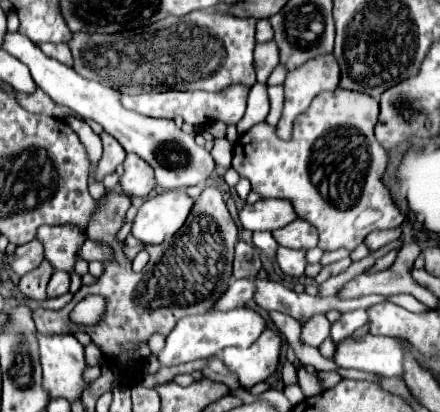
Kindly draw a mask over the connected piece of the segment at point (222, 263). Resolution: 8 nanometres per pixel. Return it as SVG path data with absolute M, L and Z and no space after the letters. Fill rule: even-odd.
M206 187L202 195L196 199L192 213L188 221L182 225L182 229L172 235L162 245L148 247L150 261L146 267L136 273L132 269L130 259L124 253L124 242L118 241L118 231L125 222L126 212L132 205L130 195L118 193L118 191L106 191L100 199L100 209L92 215L92 221L88 223L88 235L94 241L108 243L114 253L116 261L104 265L104 275L90 287L80 287L78 293L74 293L74 299L60 311L46 311L36 309L34 321L36 329L42 335L68 335L76 333L78 325L70 323L68 315L74 309L78 301L82 301L86 295L98 293L106 297L106 315L96 327L80 327L86 331L92 341L98 345L98 349L104 353L108 361L118 361L122 355L130 355L130 363L124 367L124 377L140 377L142 373L136 373L136 367L140 363L140 343L148 343L148 339L154 333L168 335L178 319L186 315L198 315L208 313L216 301L226 293L230 277L232 277L232 259L234 259L234 247L238 243L238 227L234 219L228 213L226 201L222 193L216 187Z

